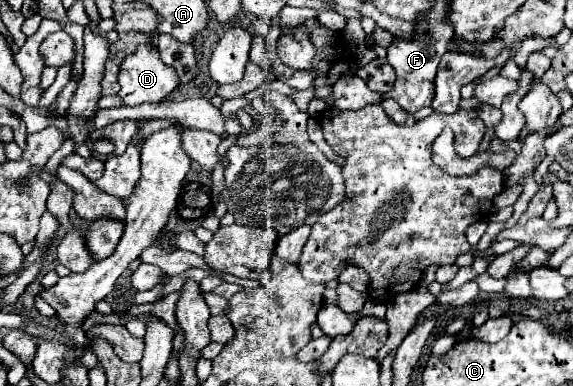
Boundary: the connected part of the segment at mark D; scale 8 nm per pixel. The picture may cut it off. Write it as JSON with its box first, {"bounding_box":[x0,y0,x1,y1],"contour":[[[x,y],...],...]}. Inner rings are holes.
{"bounding_box":[119,43,179,105],"contour":[[[143,43],[141,47],[137,47],[135,53],[127,55],[127,59],[121,63],[119,85],[121,85],[119,97],[123,97],[125,105],[157,103],[179,85],[179,75],[177,75],[177,71],[171,65],[165,65],[161,61],[161,51],[155,45]]]}

